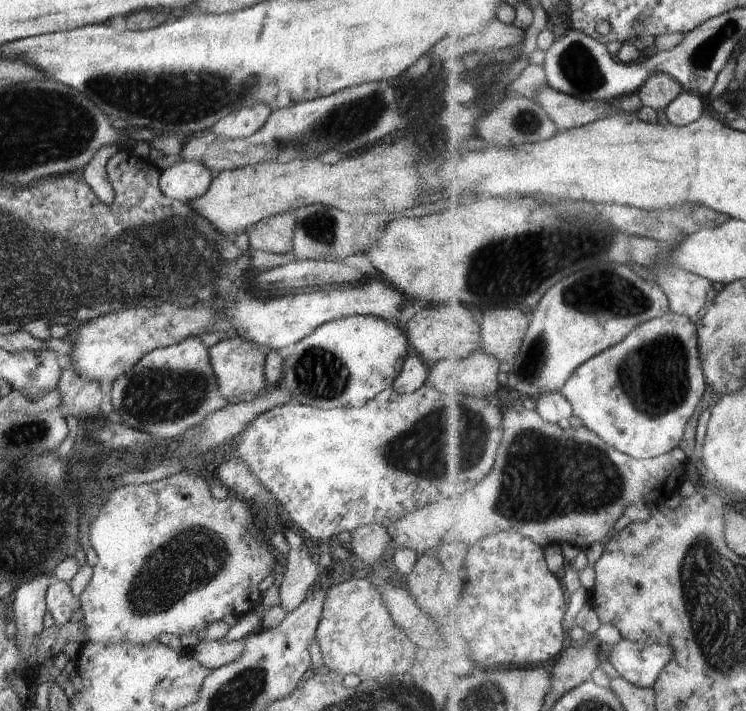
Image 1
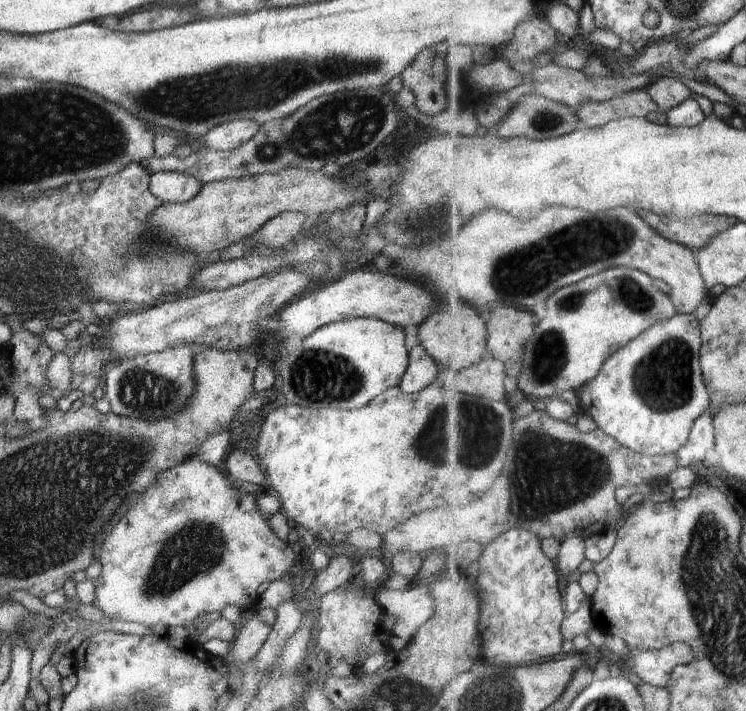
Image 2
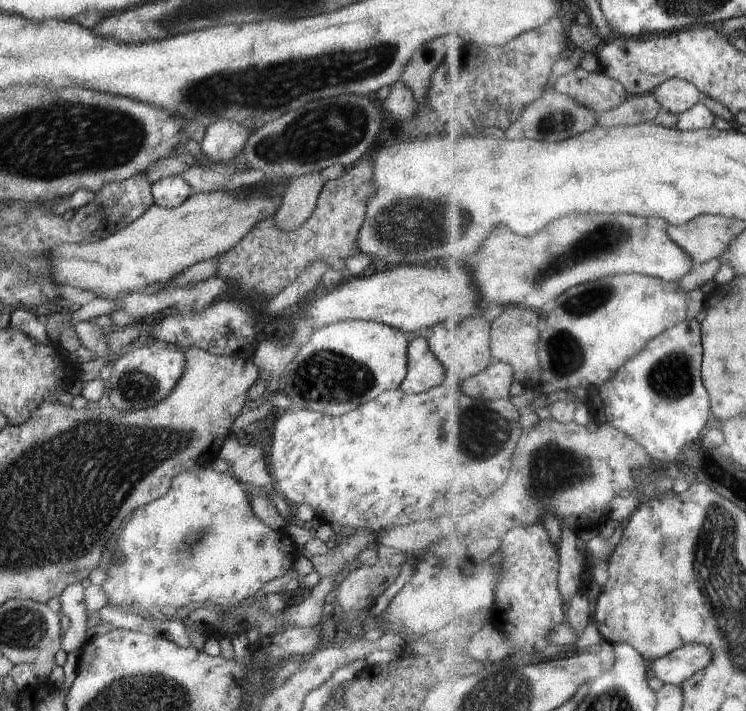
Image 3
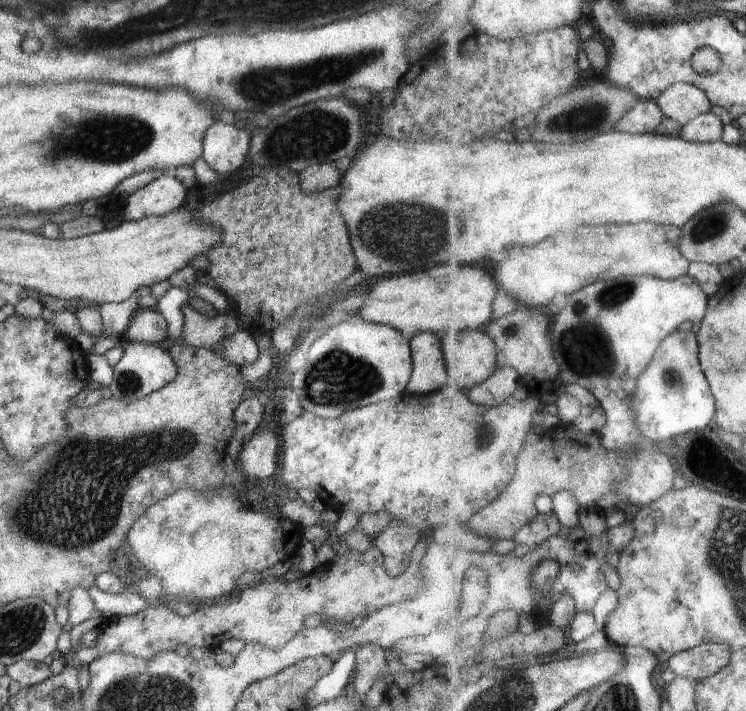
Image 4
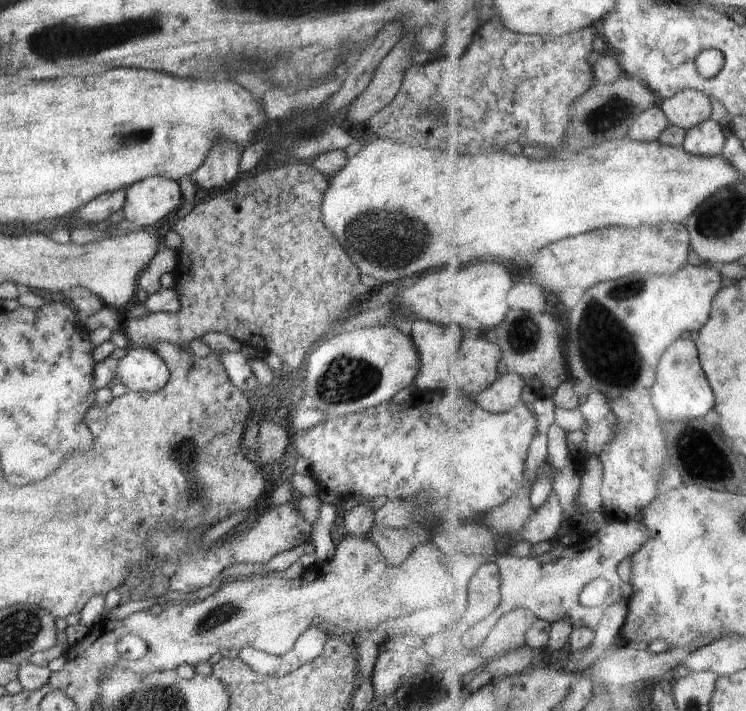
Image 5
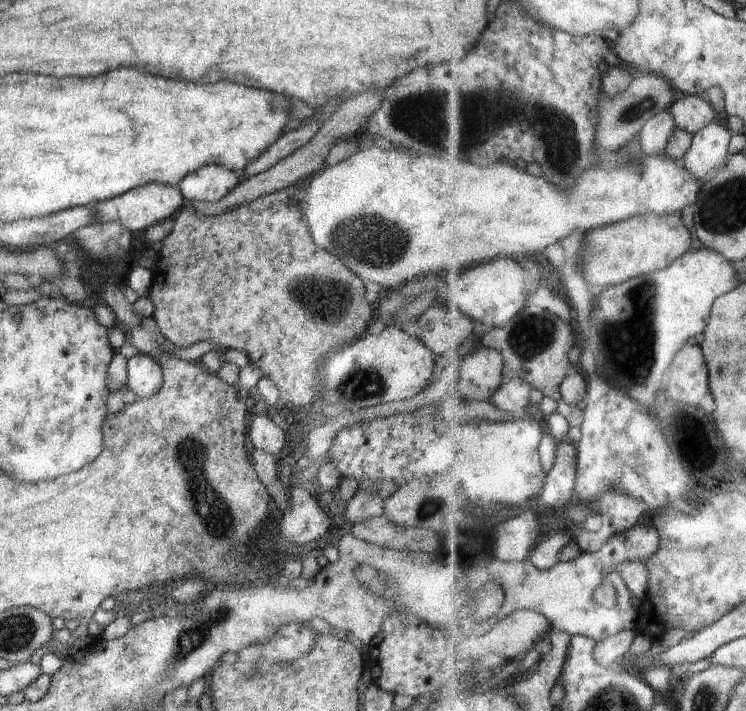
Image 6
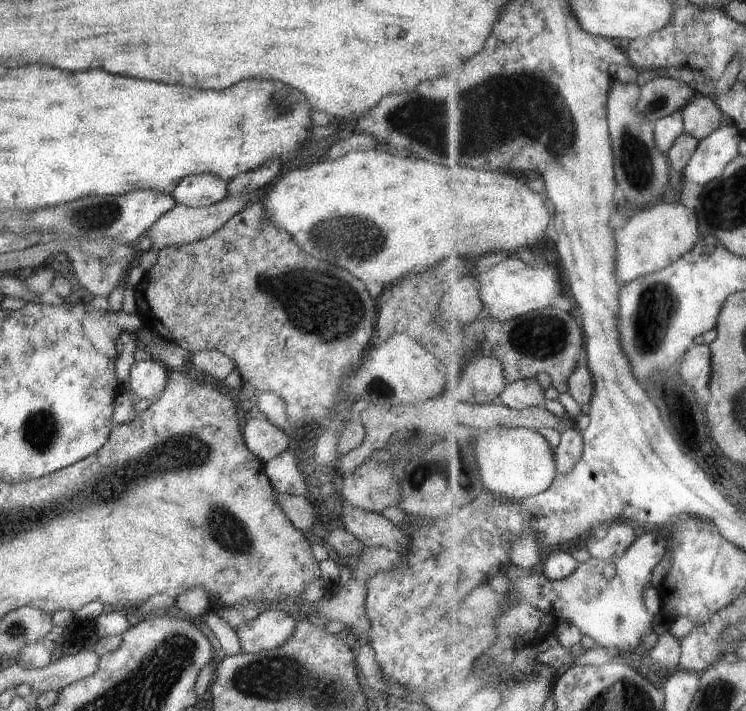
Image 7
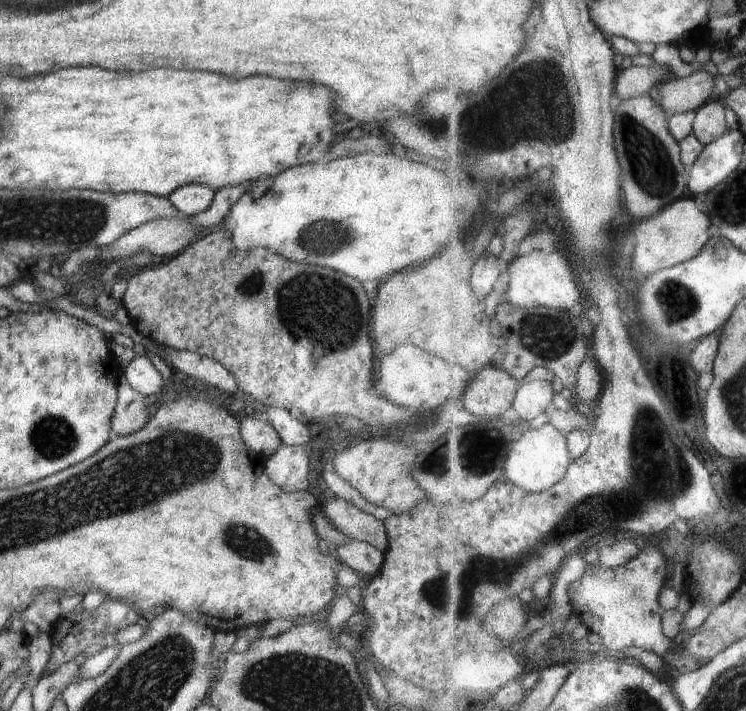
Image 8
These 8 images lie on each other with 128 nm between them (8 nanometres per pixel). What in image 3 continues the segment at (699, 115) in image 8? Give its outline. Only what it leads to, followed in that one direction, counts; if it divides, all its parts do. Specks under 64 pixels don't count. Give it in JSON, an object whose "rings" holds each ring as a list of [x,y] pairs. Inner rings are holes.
{"rings":[[[678,77],[661,84],[655,94],[664,107],[677,115],[696,108],[704,98],[697,85]]]}

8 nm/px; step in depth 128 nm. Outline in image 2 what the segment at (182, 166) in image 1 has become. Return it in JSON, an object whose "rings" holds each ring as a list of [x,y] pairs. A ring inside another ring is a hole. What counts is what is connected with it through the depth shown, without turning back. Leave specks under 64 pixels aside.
{"rings":[[[158,172],[150,179],[150,192],[163,203],[181,203],[192,200],[200,192],[202,184],[189,174]]]}

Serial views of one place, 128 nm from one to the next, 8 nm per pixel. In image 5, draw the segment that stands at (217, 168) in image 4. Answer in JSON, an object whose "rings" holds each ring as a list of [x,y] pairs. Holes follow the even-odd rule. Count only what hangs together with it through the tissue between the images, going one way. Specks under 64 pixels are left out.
{"rings":[[[228,140],[218,142],[206,156],[202,166],[191,174],[190,179],[196,188],[224,188],[234,183],[240,173],[240,158],[242,148]]]}

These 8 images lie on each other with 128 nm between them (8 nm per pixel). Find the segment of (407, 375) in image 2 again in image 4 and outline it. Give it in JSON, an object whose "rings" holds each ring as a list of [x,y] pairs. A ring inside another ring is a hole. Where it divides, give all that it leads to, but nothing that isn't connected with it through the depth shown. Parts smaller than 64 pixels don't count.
{"rings":[[[418,332],[409,340],[412,374],[406,392],[430,394],[450,385],[440,339],[439,333]]]}

